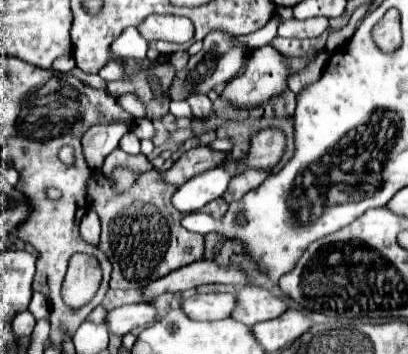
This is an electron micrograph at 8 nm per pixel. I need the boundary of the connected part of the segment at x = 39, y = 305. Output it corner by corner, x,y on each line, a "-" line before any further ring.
34,292
32,300
30,300
28,310
34,314
34,318
36,318
36,320
40,320
40,318
48,318
48,314
50,314
50,304
48,304
48,298
46,298
44,294

